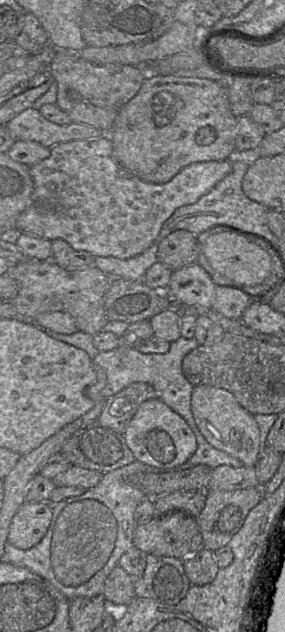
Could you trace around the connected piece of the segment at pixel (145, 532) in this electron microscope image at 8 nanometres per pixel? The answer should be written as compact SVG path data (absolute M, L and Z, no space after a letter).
M174 514L160 519L157 516L136 525L133 546L146 555L184 559L203 547L202 536L192 516Z

